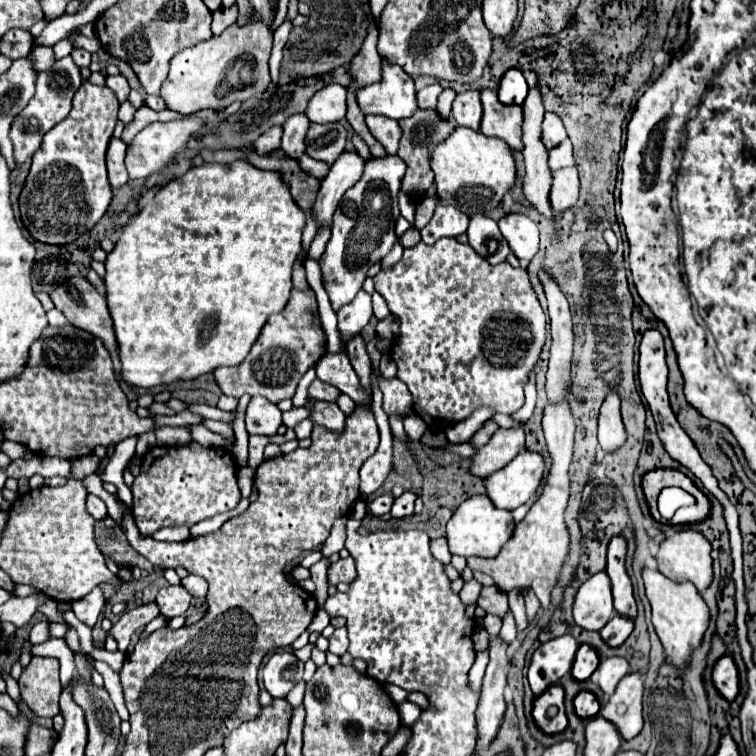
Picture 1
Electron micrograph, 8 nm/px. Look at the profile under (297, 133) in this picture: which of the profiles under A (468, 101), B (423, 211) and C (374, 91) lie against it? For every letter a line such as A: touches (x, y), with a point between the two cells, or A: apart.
A: apart
B: apart
C: apart

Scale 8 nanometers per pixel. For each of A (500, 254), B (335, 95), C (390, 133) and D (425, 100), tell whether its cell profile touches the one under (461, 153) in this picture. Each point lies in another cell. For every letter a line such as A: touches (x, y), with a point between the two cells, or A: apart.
A: touches (478, 213)
B: apart
C: apart
D: apart

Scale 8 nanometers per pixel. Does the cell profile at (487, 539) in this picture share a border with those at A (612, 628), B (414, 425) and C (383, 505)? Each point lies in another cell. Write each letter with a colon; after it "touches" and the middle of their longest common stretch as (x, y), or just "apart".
A: apart
B: apart
C: apart

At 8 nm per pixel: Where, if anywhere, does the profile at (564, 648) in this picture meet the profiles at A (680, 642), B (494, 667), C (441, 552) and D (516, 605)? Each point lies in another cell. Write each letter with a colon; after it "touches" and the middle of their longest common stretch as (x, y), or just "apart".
A: apart
B: apart
C: apart
D: apart

